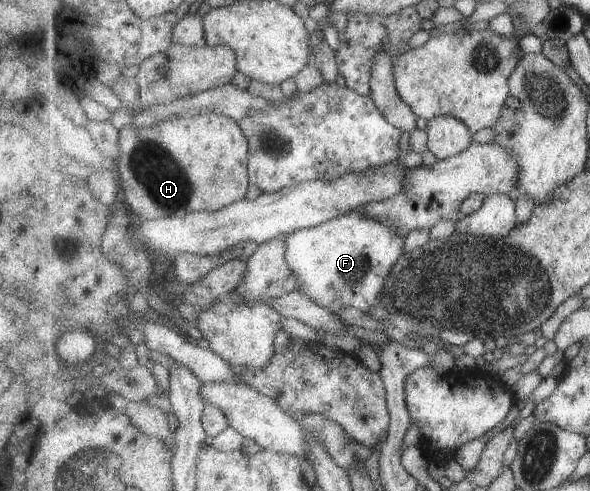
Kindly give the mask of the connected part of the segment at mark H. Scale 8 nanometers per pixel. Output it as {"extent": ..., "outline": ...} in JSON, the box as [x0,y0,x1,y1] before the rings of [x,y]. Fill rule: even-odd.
{"extent":[117,114,250,220],"outline":[[[197,114],[195,117],[171,116],[138,130],[127,124],[120,129],[120,158],[117,168],[122,181],[124,202],[136,217],[160,220],[193,212],[216,212],[247,195],[250,177],[250,143],[237,121],[223,114]]]}

